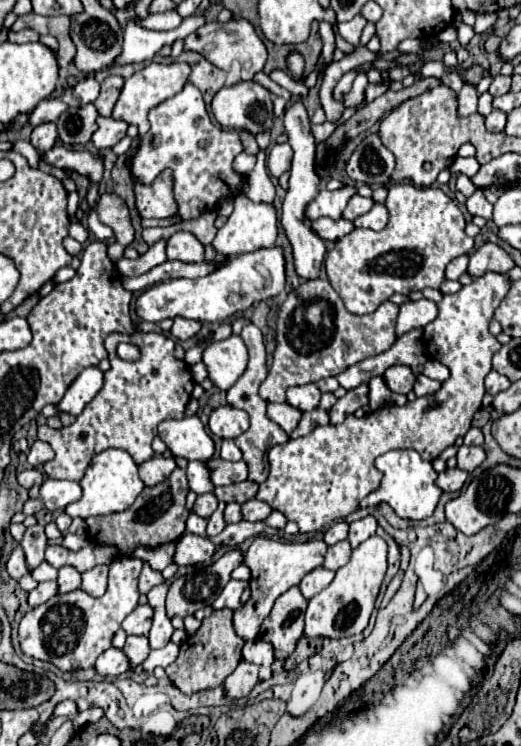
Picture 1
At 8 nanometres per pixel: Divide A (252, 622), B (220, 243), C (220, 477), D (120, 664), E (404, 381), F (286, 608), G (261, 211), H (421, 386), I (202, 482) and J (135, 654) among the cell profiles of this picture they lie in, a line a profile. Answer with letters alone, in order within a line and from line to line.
A
B G
C
D
E
F
H
I
J

